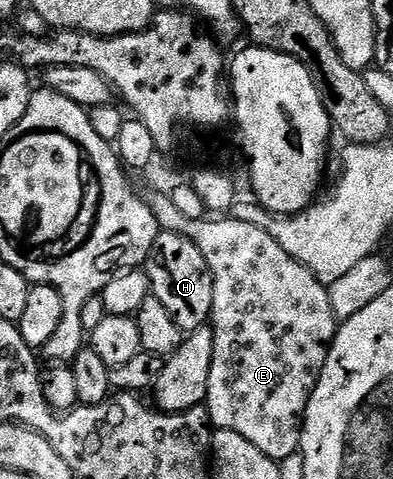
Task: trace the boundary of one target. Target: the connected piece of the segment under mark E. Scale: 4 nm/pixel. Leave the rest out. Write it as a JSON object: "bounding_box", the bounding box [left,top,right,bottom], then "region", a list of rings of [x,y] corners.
{"bounding_box":[147,191,339,461],"region":[[[161,191],[155,192],[153,196],[148,196],[147,202],[149,208],[155,213],[158,228],[171,233],[179,233],[183,237],[195,241],[195,245],[199,245],[199,253],[203,253],[203,257],[211,269],[211,277],[215,285],[211,316],[211,326],[215,337],[215,357],[211,357],[211,377],[207,380],[207,397],[203,405],[209,411],[214,428],[218,431],[239,433],[239,437],[247,437],[247,441],[251,441],[251,445],[255,445],[255,449],[259,449],[259,453],[267,453],[267,457],[278,461],[298,454],[301,450],[301,434],[305,424],[307,405],[311,401],[311,393],[315,393],[315,385],[323,373],[323,365],[327,361],[333,338],[337,336],[339,326],[338,317],[332,309],[329,287],[317,280],[311,273],[311,269],[299,265],[299,261],[295,261],[295,257],[291,257],[291,253],[287,253],[287,249],[283,249],[283,245],[279,245],[279,241],[275,241],[275,237],[271,237],[271,233],[259,229],[259,225],[251,225],[247,221],[239,221],[232,217],[189,219],[184,213],[179,213],[172,194],[166,192],[165,195]]]}

